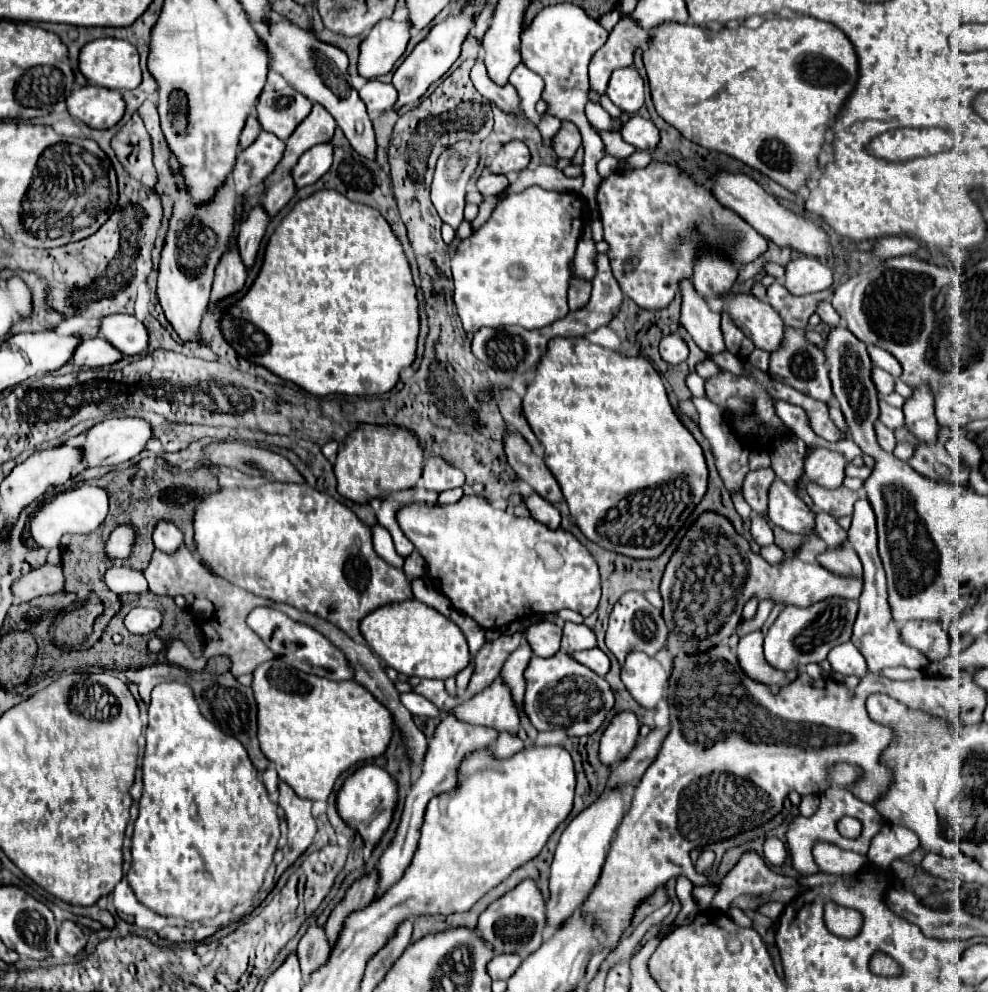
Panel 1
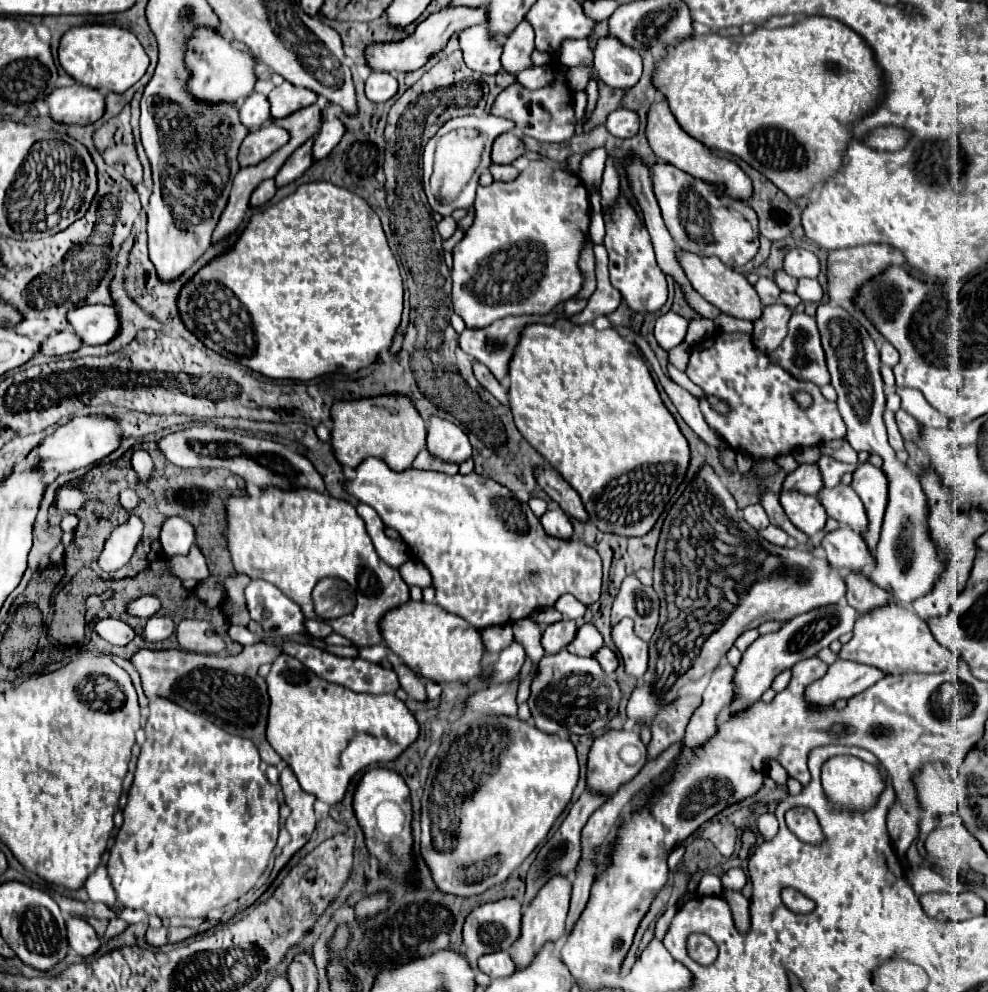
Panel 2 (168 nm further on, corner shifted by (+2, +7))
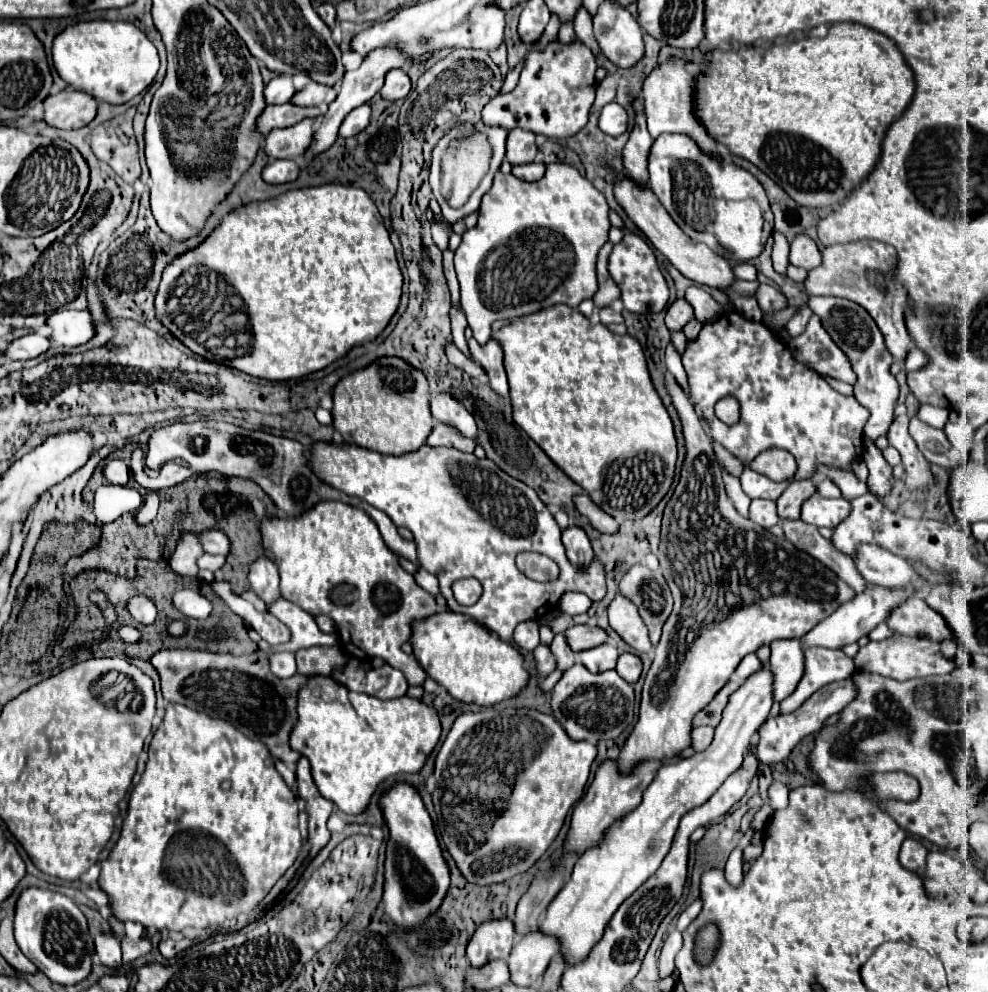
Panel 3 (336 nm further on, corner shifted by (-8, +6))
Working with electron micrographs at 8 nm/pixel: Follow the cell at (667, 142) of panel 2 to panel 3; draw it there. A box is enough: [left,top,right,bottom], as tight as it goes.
[644,59,720,157]

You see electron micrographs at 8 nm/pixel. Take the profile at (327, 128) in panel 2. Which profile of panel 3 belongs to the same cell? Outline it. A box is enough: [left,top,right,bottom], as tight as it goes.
[340,105,370,139]

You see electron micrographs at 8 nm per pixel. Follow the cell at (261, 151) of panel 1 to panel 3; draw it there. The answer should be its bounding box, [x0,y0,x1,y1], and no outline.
[264,119,312,159]

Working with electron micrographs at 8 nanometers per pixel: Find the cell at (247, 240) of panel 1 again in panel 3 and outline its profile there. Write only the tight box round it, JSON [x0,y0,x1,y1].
[262,159,300,185]

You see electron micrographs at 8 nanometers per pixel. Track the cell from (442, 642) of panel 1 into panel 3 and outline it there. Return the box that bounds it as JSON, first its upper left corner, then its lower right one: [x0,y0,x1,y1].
[410,611,528,707]

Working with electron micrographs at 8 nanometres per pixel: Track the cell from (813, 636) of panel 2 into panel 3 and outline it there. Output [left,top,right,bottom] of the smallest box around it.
[540,663,774,965]

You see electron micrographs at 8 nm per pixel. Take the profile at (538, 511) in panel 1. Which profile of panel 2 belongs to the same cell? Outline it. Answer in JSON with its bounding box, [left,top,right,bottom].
[542,508,574,540]

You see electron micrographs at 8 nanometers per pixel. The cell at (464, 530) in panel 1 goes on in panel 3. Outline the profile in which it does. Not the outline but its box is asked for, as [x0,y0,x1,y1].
[310,443,606,641]

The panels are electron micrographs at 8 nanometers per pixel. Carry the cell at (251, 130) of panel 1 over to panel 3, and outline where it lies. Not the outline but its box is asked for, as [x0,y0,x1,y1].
[264,75,294,105]

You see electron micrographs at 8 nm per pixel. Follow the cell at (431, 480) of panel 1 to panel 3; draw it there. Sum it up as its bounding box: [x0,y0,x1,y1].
[430,395,476,439]

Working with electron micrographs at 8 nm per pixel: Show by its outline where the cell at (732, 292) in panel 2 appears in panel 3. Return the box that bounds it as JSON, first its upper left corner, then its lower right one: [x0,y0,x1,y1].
[614,179,736,293]

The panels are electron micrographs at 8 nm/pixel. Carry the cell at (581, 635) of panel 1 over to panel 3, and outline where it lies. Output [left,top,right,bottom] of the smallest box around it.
[580,643,618,671]

